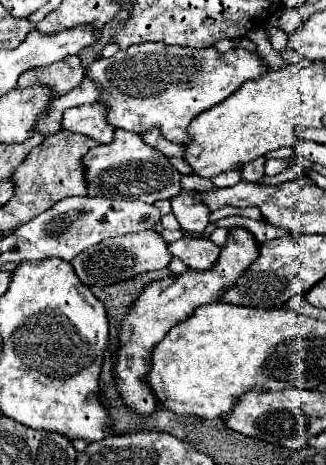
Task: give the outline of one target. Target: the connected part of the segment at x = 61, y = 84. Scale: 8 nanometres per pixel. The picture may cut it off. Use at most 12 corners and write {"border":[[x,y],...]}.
{"border":[[77,56],[23,72],[17,86],[45,84],[55,96],[79,86],[85,68]]}

